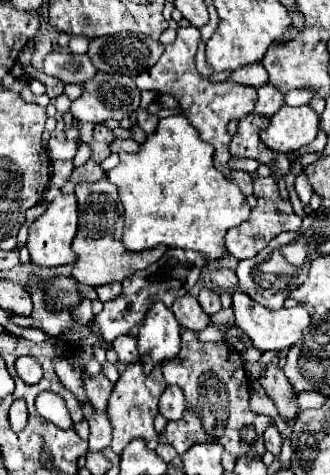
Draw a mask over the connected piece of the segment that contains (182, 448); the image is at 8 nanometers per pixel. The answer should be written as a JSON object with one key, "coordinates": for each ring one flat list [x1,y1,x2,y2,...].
{"coordinates":[[194,331,182,333,182,351,178,359,170,359,170,363,162,363,162,373,166,383,178,385,186,395,186,415,180,421,170,421,166,429,160,433,160,443,168,443,176,449,176,453,182,457,194,443,222,443,228,453,234,457,242,457,250,449,256,451,256,455,264,455,262,435,266,429,256,429,258,443,254,447,248,447,240,441,240,429,244,425,256,425,258,417,250,411,250,389,246,381,246,373,242,369,242,359,236,349,226,347,224,341,216,343,216,349,220,353,218,361,212,361,208,355,208,347,212,343,204,345,196,339]]}

